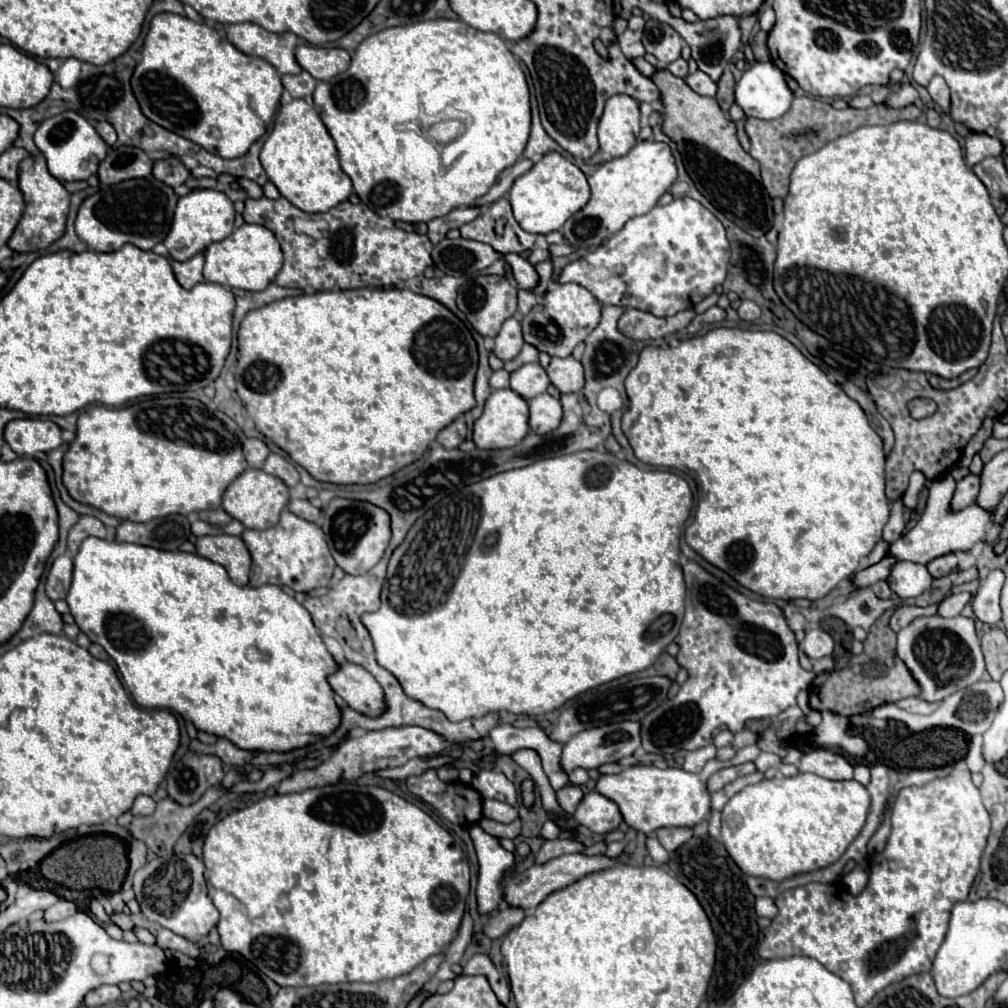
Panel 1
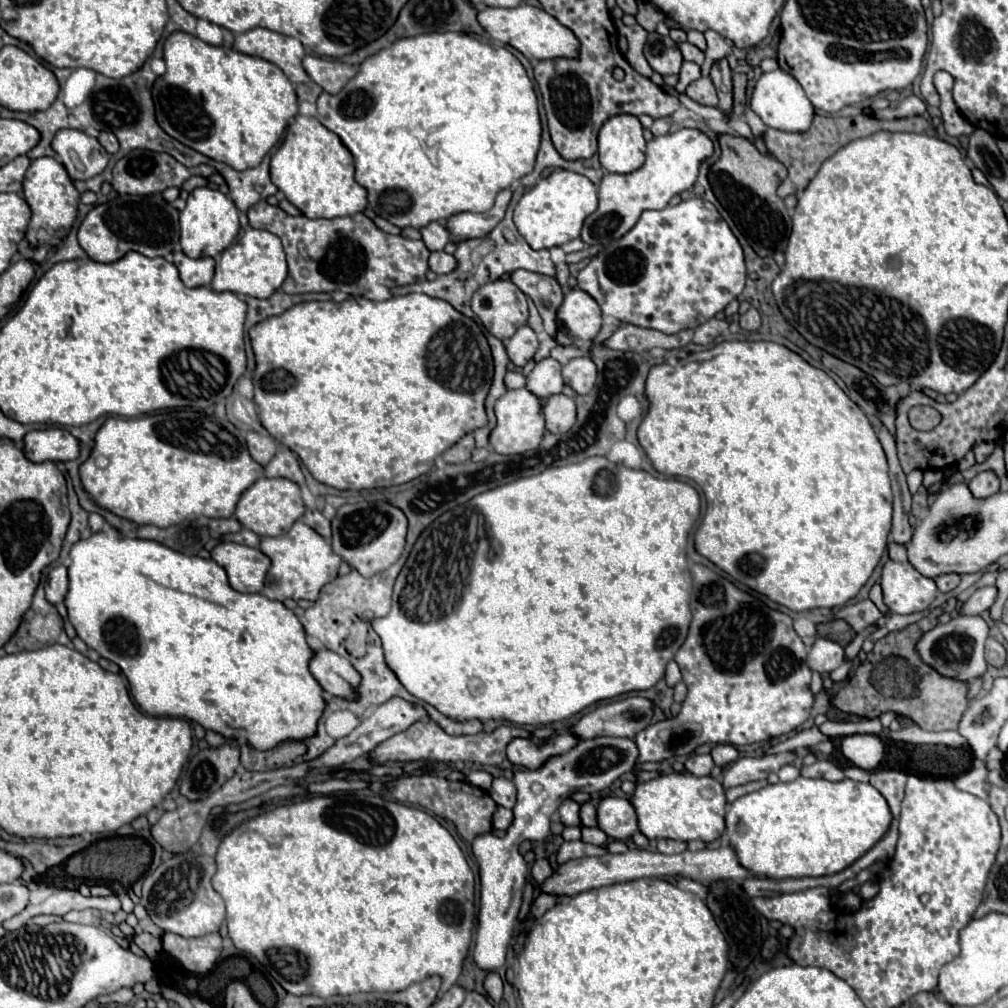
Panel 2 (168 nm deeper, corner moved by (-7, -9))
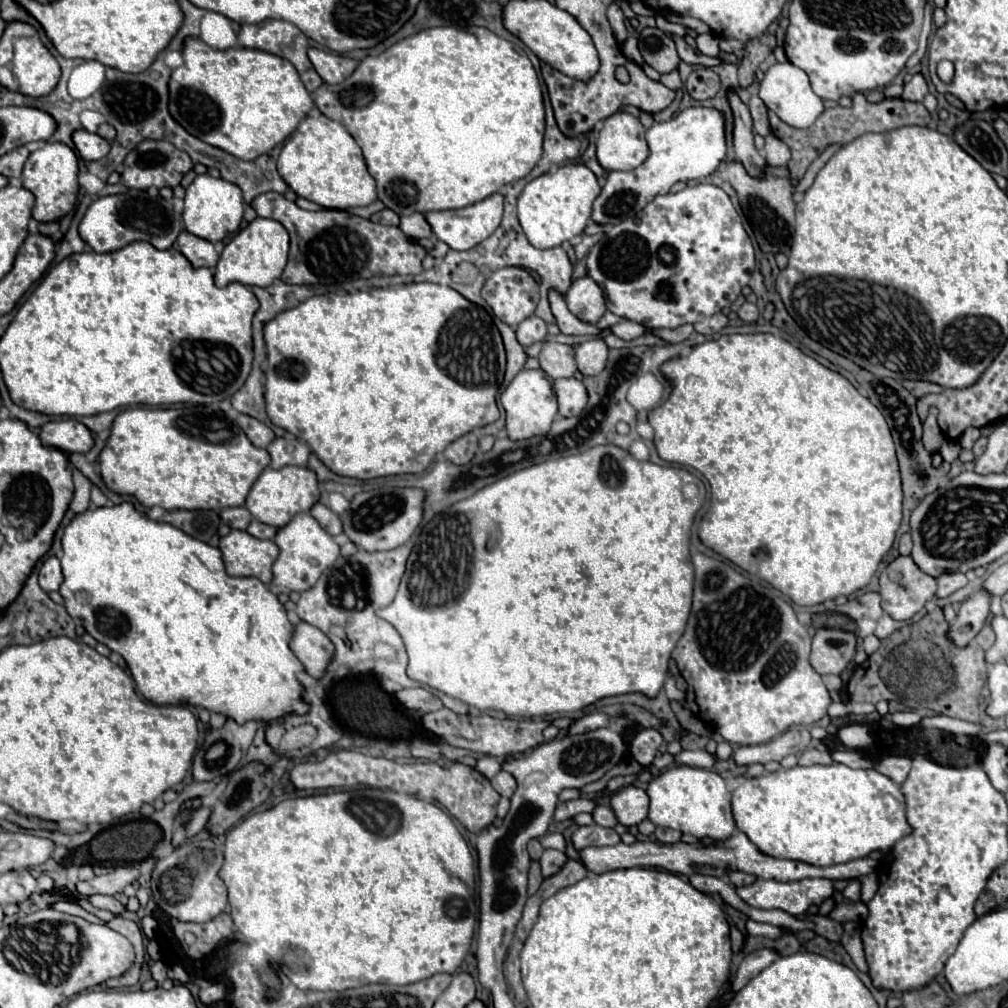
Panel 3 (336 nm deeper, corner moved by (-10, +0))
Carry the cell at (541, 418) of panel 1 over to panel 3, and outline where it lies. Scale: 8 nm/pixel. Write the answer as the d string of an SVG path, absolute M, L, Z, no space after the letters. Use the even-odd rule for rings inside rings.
M575 377L557 379L557 381L553 381L553 385L555 385L557 399L559 399L559 413L563 417L579 415L583 411L583 407L587 405L585 385Z

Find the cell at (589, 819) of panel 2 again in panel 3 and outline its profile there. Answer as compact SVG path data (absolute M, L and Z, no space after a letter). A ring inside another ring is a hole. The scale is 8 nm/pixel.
M599 805L599 807L593 811L593 819L595 819L595 823L601 825L601 827L615 827L615 825L619 823L617 817L615 817L615 813L613 813L609 807L603 807L603 805Z

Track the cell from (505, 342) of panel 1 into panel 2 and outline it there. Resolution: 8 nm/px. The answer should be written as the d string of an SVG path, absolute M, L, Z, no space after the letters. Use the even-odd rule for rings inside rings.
M522 326L516 330L516 334L506 342L506 352L508 358L514 362L514 366L522 368L526 362L532 360L534 352L538 348L536 334L530 326Z

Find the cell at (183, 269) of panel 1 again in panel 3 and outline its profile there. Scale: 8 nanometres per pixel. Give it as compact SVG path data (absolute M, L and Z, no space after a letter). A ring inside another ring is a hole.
M183 231L177 237L177 249L191 261L193 267L209 267L215 269L219 261L219 253L215 245L207 239L201 239L189 231Z

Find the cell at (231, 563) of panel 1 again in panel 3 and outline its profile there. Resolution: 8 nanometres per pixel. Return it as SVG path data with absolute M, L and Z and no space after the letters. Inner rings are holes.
M233 529L221 539L219 549L229 575L235 577L257 577L265 585L271 583L271 565L279 555L279 547L273 541L263 541L247 531Z

